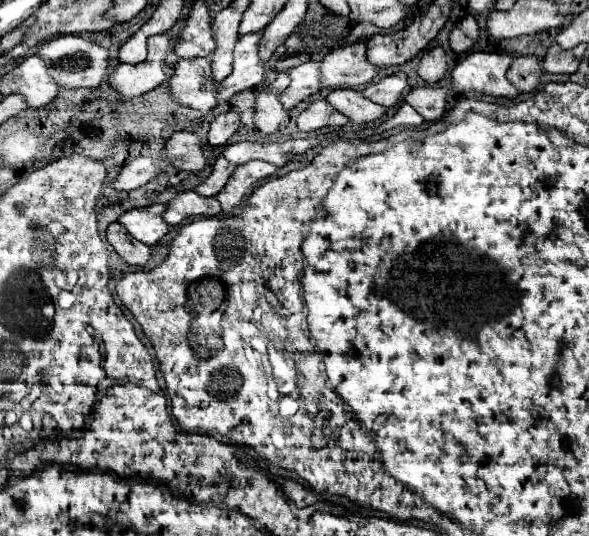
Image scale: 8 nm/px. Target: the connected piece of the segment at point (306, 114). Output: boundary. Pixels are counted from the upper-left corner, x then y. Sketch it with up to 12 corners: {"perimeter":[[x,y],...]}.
{"perimeter":[[326,99],[300,113],[298,127],[316,131],[342,127],[350,119]]}

